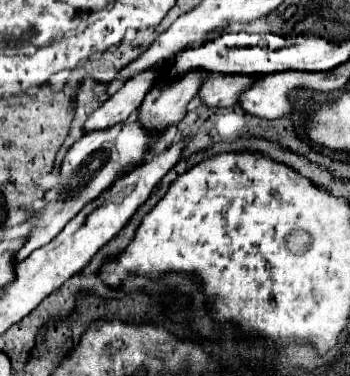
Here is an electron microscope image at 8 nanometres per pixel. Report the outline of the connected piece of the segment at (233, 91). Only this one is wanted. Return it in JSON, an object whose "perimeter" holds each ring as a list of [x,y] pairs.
{"perimeter":[[[208,75],[200,89],[198,99],[206,107],[232,107],[236,97],[254,81],[254,77],[220,77]]]}

